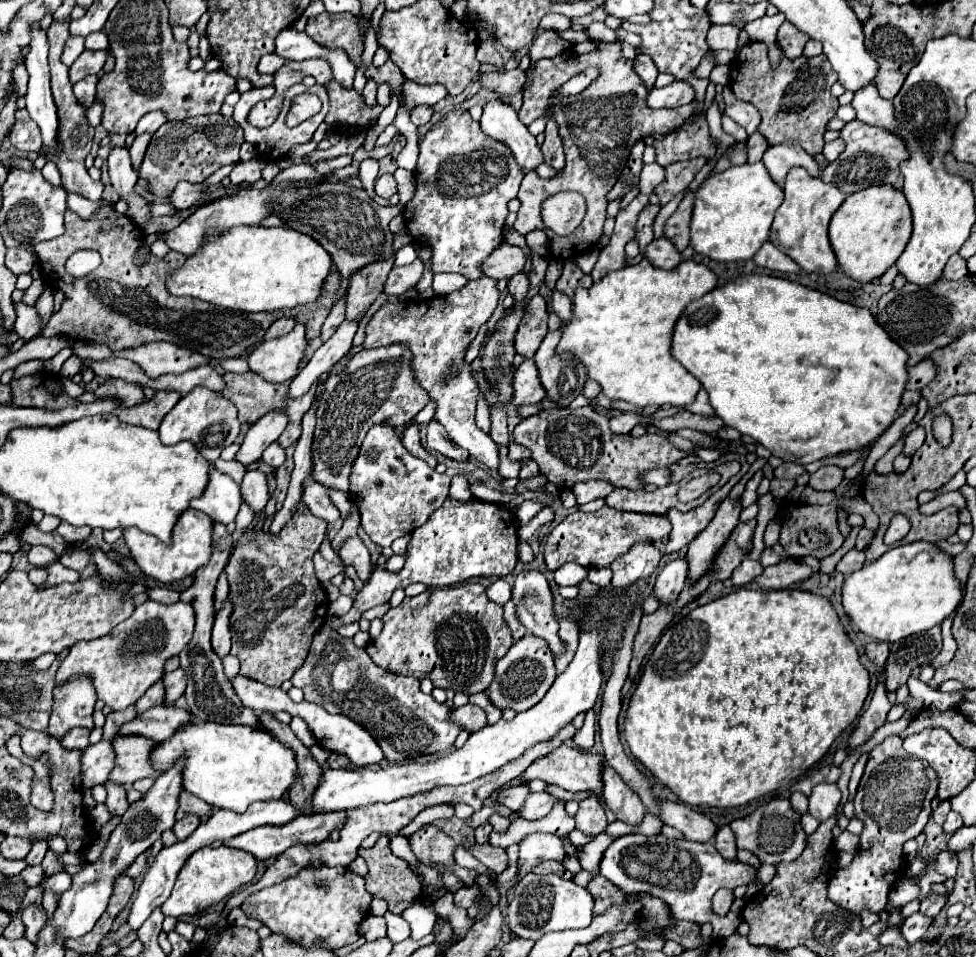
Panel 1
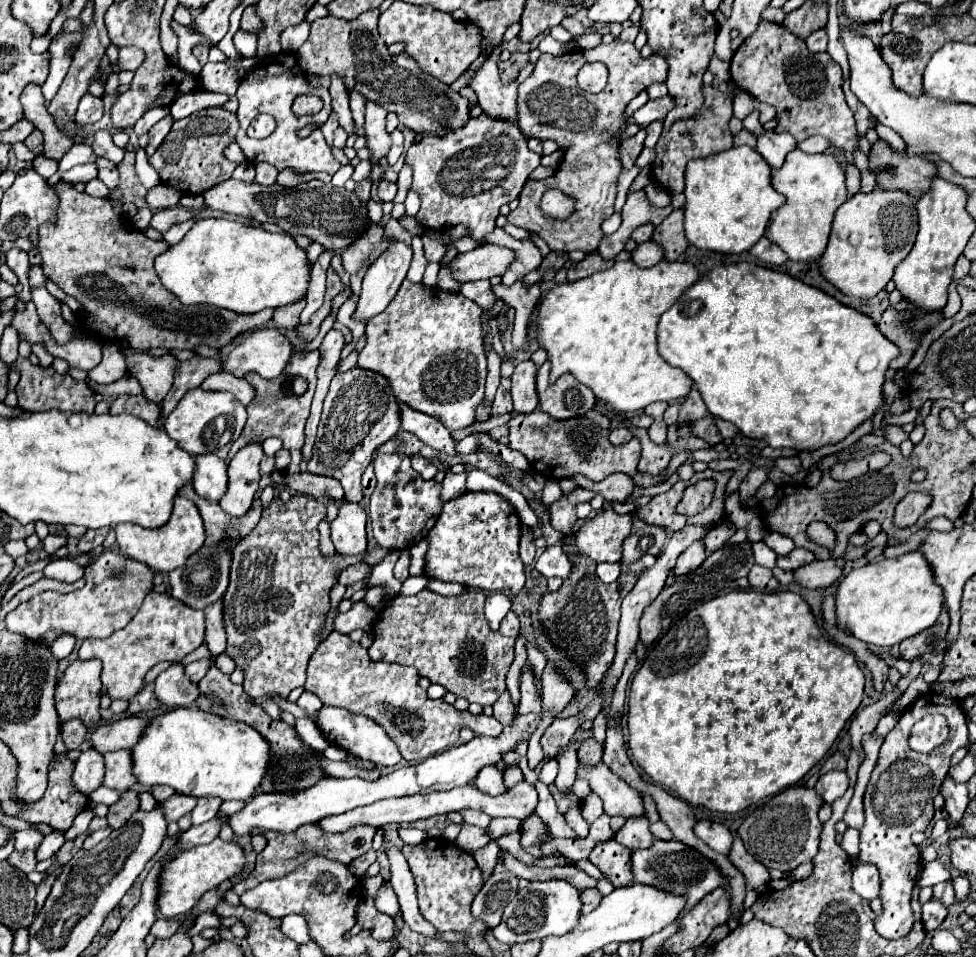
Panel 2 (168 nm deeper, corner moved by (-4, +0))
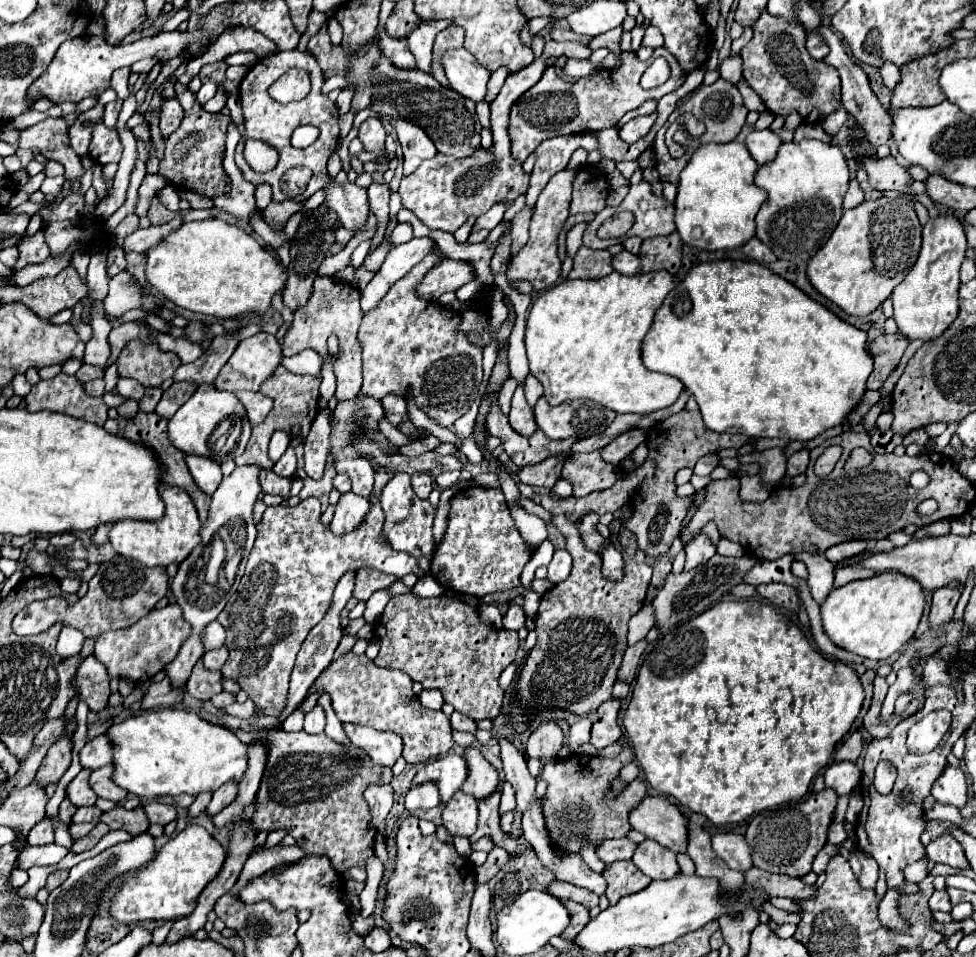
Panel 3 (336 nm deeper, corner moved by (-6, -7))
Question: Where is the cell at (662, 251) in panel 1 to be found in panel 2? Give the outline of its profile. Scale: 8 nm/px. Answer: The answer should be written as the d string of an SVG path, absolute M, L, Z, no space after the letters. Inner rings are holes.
M646 241L646 243L636 245L636 249L630 255L638 267L652 267L664 259L664 257L660 257L660 245L656 245L654 241Z

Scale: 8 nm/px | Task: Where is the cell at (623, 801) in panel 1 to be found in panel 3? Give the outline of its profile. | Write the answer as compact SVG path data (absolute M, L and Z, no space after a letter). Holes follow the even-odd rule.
M646 838L644 842L638 844L638 848L632 856L632 862L638 866L640 872L644 872L646 876L650 876L654 880L674 878L680 870L678 862L676 862L676 854L650 838Z

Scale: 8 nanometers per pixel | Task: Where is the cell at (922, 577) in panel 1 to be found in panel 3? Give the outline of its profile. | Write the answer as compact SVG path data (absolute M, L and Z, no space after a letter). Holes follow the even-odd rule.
M884 572L834 588L820 610L824 632L836 646L870 660L882 660L898 652L914 636L924 606L926 594L922 584L900 572Z

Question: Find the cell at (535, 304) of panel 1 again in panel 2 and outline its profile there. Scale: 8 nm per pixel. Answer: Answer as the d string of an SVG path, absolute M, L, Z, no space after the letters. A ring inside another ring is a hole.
M516 281L512 287L506 287L500 283L493 286L494 297L504 299L510 307L516 311L516 321L514 321L514 331L512 331L512 341L514 347L526 347L526 327L530 313L534 311L534 305L540 301L540 287L534 285L524 285L522 281Z

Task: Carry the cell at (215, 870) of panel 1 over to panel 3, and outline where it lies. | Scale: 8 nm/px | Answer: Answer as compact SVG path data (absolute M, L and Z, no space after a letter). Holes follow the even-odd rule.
M188 824L186 830L176 834L168 844L160 848L156 858L134 876L128 876L122 890L116 894L110 914L124 924L142 920L178 920L188 916L196 908L196 900L218 876L226 862L224 846L198 824Z

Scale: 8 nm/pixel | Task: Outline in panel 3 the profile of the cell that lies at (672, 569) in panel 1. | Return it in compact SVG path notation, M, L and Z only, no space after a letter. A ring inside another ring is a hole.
M706 534L696 536L692 542L688 542L684 546L684 550L686 550L686 566L684 566L686 572L690 568L696 568L698 564L704 564L706 560L710 560L716 554L716 548L712 546L712 542Z

